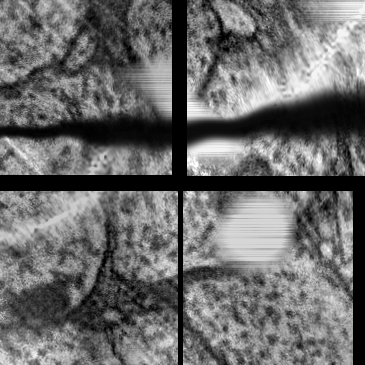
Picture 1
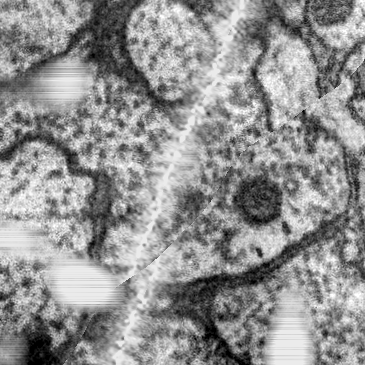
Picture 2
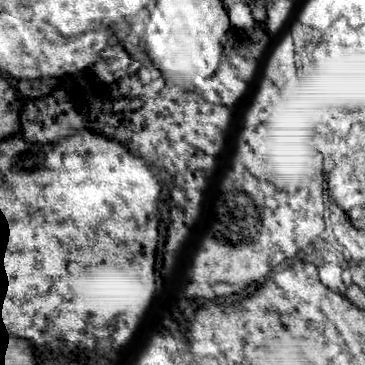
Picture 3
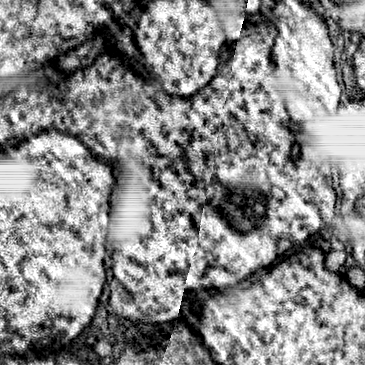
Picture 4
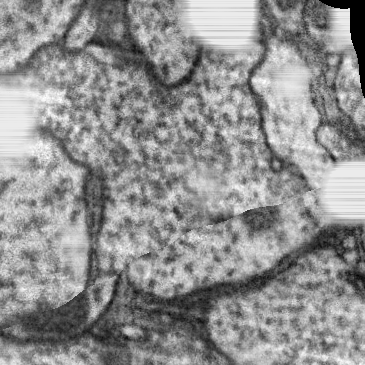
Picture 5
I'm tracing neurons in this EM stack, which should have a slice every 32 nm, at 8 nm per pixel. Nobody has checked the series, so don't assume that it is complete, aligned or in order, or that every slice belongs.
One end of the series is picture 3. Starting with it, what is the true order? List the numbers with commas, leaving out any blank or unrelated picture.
3, 4, 2, 1, 5

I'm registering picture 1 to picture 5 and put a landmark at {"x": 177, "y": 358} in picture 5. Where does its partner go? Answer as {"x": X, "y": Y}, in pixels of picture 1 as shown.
{"x": 160, "y": 340}

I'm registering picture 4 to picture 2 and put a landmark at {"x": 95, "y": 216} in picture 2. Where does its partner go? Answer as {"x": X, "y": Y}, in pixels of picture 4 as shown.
{"x": 108, "y": 208}

